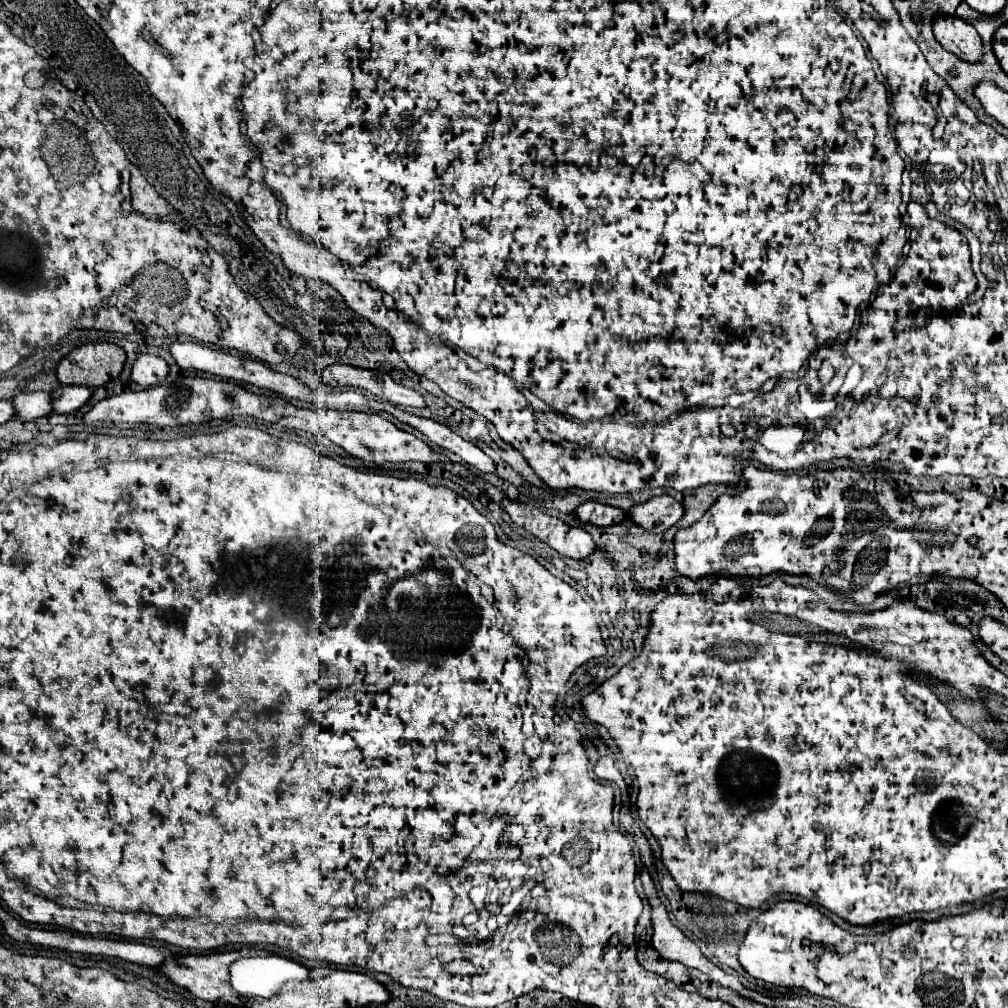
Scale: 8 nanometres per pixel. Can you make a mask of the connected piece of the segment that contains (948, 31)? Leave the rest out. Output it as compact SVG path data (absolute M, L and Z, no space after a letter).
M939 18L935 20L933 26L935 38L939 40L939 44L953 52L957 58L965 60L965 62L979 62L979 58L983 58L983 42L977 34L977 30L967 24L961 18Z

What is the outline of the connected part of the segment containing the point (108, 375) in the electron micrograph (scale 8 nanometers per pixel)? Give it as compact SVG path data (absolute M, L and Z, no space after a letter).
M95 342L69 352L57 366L61 384L77 384L99 388L115 380L125 364L125 350L117 344Z

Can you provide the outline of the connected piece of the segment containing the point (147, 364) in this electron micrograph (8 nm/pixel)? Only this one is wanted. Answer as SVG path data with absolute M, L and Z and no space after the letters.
M141 354L131 370L131 378L141 384L143 388L147 386L155 386L161 384L165 380L165 376L169 374L169 366L163 358L153 356L153 354Z

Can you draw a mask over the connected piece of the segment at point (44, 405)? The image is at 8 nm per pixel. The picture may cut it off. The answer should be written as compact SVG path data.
M21 392L11 402L15 406L17 416L25 420L35 420L53 412L51 396L47 392Z

